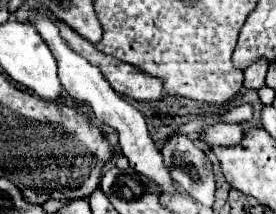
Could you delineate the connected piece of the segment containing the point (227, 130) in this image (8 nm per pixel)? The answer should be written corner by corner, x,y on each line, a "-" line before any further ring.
228,123
208,125
200,133
202,133
204,143
208,147
214,147
214,145
236,145
244,137
242,125
228,125

